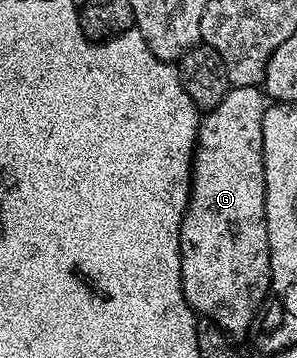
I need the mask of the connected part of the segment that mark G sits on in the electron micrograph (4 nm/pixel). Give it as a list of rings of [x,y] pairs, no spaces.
[[[237,86],[212,110],[202,115],[197,149],[193,154],[191,192],[187,211],[179,225],[181,252],[181,288],[196,315],[216,322],[227,334],[238,336],[254,327],[260,317],[263,301],[271,289],[271,249],[265,216],[265,172],[261,120],[265,94],[259,86]]]

